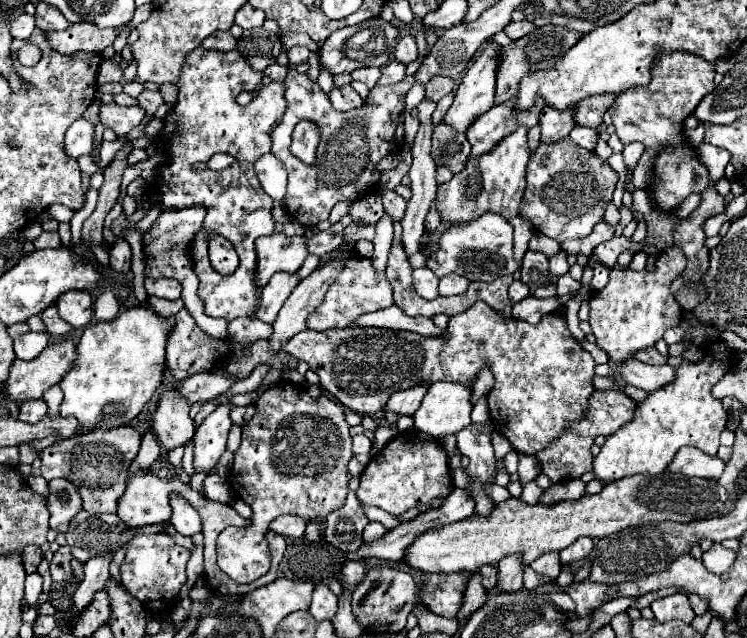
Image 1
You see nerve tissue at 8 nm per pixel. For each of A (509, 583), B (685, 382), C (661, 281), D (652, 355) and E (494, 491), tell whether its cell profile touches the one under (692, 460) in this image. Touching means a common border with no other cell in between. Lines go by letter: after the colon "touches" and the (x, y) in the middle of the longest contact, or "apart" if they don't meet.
A: apart
B: touches (691, 446)
C: apart
D: apart
E: apart

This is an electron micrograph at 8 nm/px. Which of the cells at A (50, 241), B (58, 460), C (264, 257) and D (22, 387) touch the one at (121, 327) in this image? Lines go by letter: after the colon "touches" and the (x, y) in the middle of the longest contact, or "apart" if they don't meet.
A: apart
B: touches (103, 430)
C: apart
D: touches (72, 366)

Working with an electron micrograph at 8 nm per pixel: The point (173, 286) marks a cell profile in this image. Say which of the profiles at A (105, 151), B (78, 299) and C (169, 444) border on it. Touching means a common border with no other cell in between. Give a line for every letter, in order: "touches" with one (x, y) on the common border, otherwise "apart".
A: apart
B: apart
C: apart

